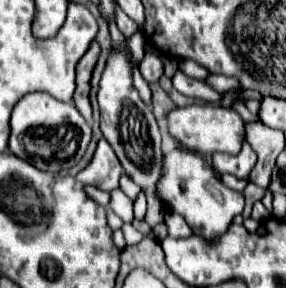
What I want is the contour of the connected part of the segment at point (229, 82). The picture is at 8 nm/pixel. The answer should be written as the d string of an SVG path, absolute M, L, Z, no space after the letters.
M210 75L210 77L206 79L206 83L208 83L212 89L216 89L218 93L222 93L222 91L226 91L226 89L238 89L238 87L240 87L240 83L238 83L234 77L222 77L222 75Z

